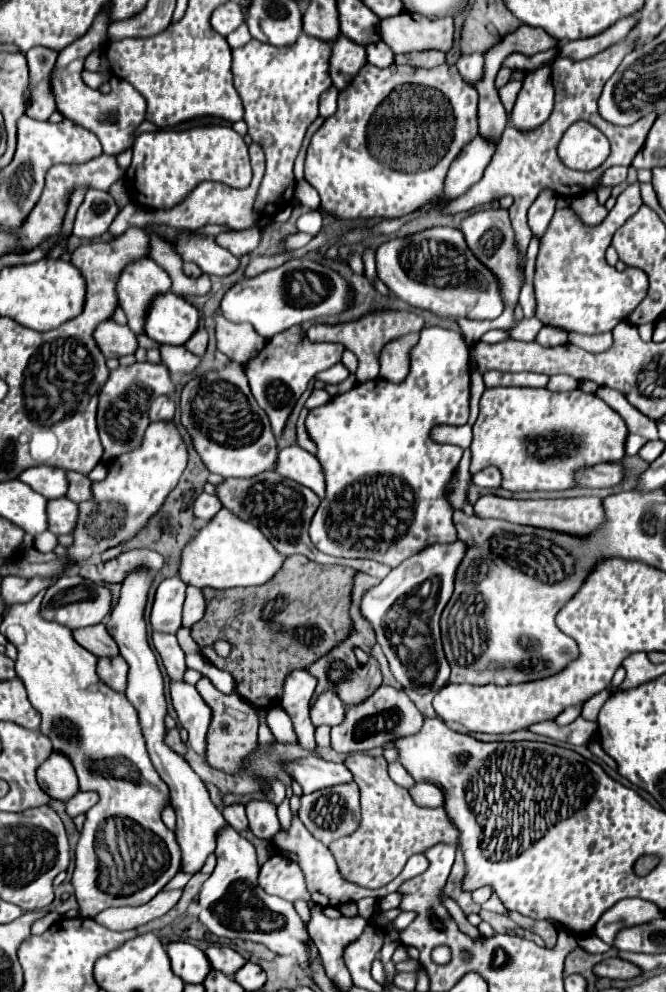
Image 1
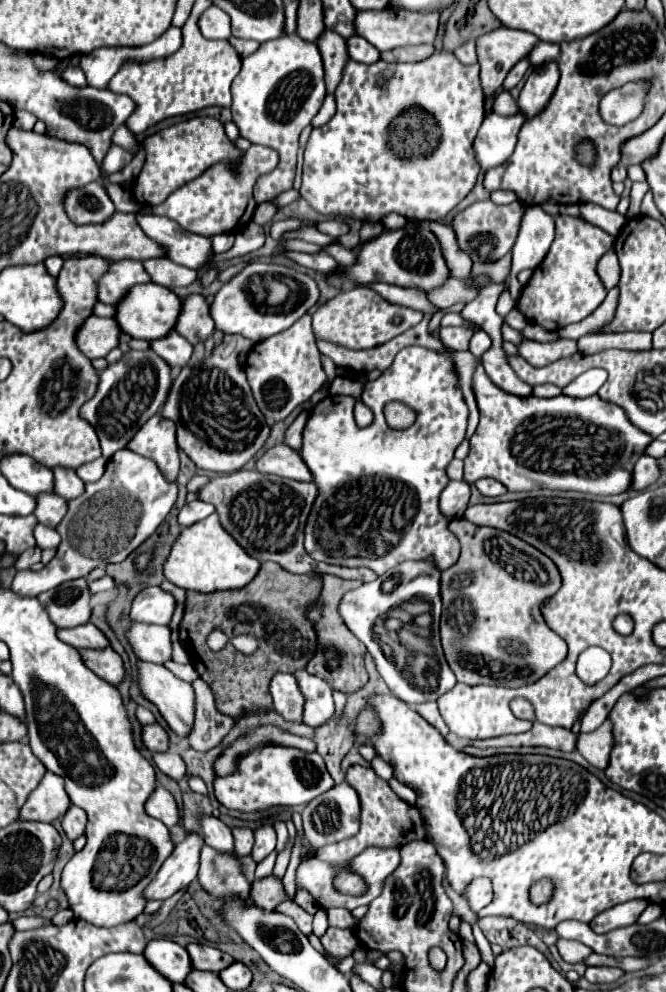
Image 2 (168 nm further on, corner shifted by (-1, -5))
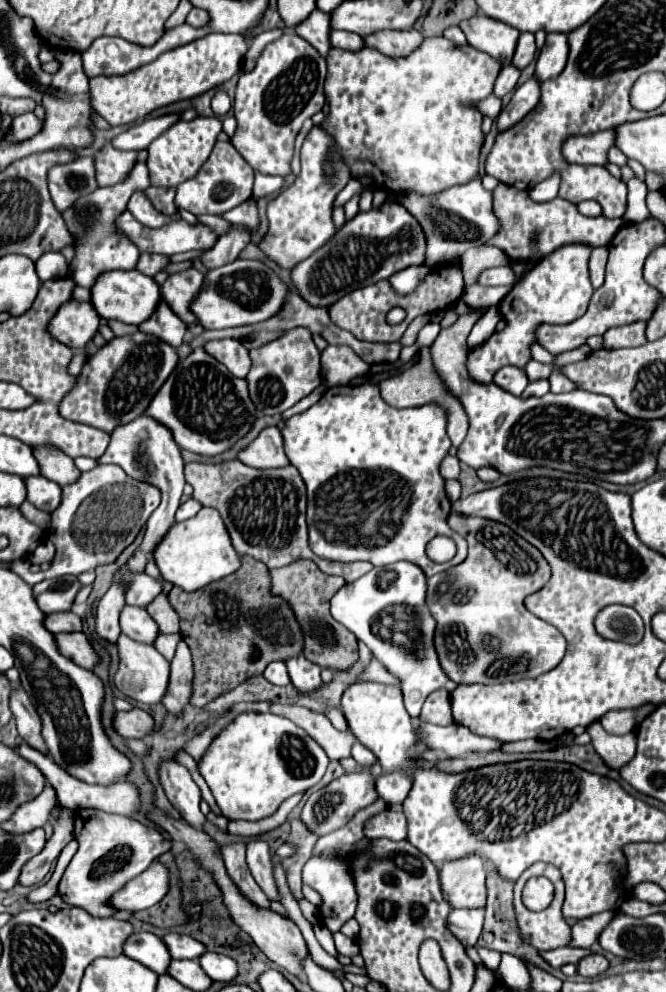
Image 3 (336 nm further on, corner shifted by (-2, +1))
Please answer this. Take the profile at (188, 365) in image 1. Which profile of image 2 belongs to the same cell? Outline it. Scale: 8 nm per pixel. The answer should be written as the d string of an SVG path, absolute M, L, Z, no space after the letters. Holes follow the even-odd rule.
M171 330L167 336L151 340L149 346L169 364L169 366L185 366L193 354L193 346L177 332Z

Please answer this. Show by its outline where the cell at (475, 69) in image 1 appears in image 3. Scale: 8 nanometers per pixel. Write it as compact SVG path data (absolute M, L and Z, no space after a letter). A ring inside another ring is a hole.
M452 26L452 28L448 28L448 30L444 32L444 38L452 40L456 46L466 46L466 44L468 44L468 42L466 42L466 36L464 36L464 32L462 32L458 26Z

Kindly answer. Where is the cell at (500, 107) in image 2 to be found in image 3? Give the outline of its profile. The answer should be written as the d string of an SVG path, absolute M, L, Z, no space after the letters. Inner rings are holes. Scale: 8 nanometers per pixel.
M492 94L492 96L488 96L486 100L478 102L478 110L480 110L482 114L488 114L490 118L496 118L496 114L502 110L502 100Z

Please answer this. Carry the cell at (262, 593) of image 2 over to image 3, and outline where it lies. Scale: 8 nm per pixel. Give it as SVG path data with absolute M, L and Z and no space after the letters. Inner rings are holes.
M242 556L240 570L228 578L196 592L172 588L168 600L180 616L180 634L194 658L192 706L204 708L248 678L260 676L270 662L286 662L304 650L304 634L292 606L272 594L266 564L250 556ZM254 650L260 650L258 658L254 658Z

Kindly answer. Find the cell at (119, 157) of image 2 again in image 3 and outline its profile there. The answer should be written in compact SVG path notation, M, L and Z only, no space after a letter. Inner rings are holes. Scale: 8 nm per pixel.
M160 116L160 118L150 118L144 120L138 126L132 126L130 130L126 130L124 134L112 138L112 146L116 150L144 150L148 148L148 144L158 138L158 134L162 134L166 128L170 128L174 122L178 122L178 116Z

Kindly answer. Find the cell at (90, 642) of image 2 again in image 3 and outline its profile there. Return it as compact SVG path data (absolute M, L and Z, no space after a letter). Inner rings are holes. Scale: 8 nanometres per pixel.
M74 612L50 614L50 616L46 616L44 626L52 634L60 634L60 632L82 632L82 620Z

